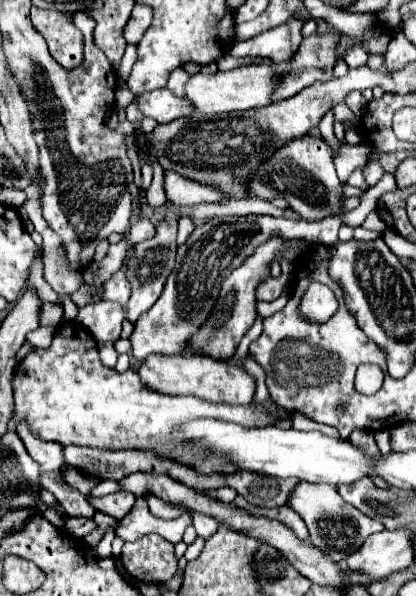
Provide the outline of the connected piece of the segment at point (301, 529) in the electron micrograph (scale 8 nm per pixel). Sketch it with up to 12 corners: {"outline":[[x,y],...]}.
{"outline":[[241,495],[233,505],[255,517],[277,519],[301,539],[309,539],[305,523],[291,507],[261,509]]}

